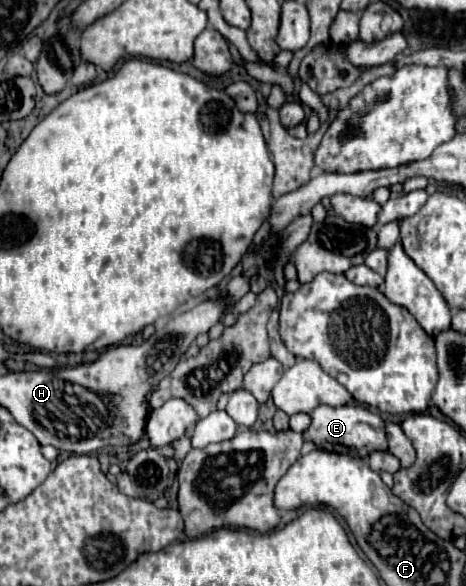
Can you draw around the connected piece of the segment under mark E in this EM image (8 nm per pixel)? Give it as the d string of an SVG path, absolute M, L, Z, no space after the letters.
M319 405L311 413L311 425L305 429L303 439L313 441L323 449L345 453L351 457L361 457L361 459L367 459L371 451L387 451L383 419L361 405L343 405L343 407Z

